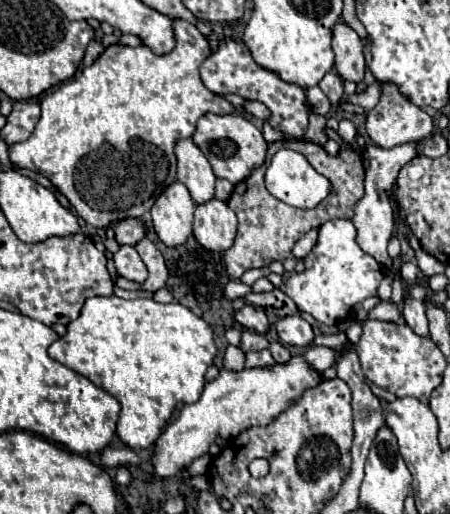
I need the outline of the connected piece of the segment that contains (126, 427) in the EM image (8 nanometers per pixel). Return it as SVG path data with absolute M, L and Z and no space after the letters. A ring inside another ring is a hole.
M113 295L87 299L81 315L67 325L67 335L49 347L49 355L65 367L91 379L97 387L105 389L119 401L121 413L117 421L117 435L127 447L139 451L149 449L157 441L159 433L167 425L167 419L177 407L193 403L201 395L205 371L213 365L217 345L211 327L203 321L195 321L192 311L177 301L162 304L147 297L127 301Z

